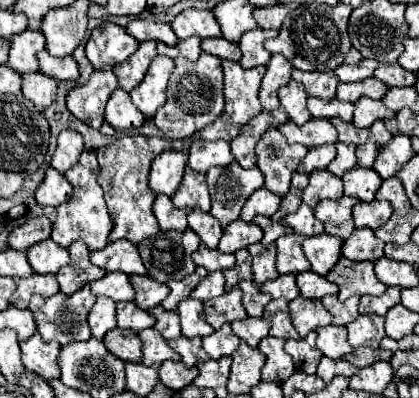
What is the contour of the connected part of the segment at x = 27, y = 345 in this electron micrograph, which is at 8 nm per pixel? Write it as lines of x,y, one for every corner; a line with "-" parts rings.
36,332
32,338
20,342
22,350
22,364
42,376
44,380
60,378
60,364
58,364
58,354
60,354
60,344
58,342
44,342
40,334

